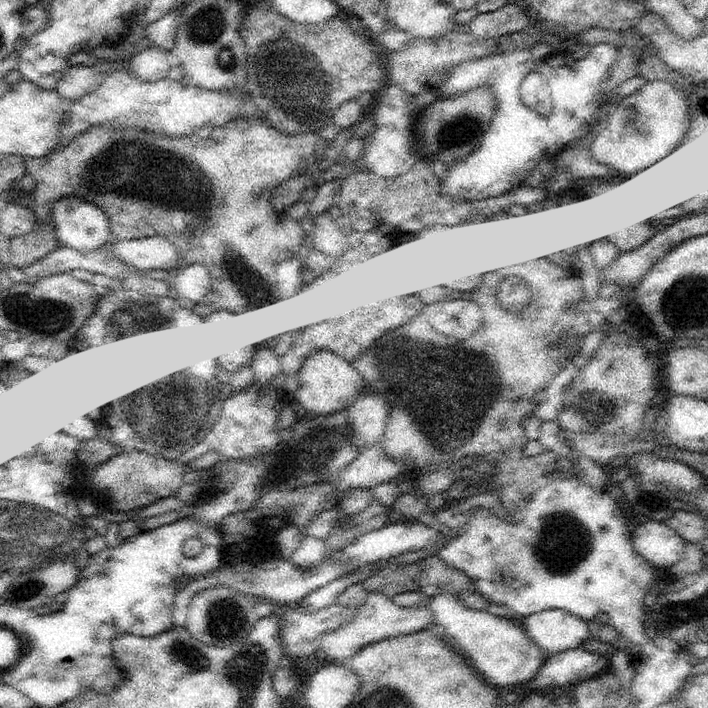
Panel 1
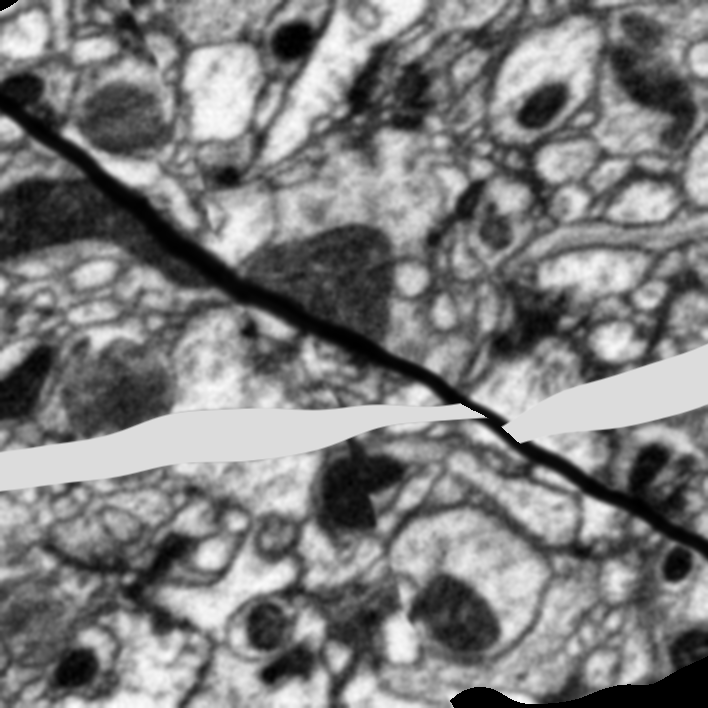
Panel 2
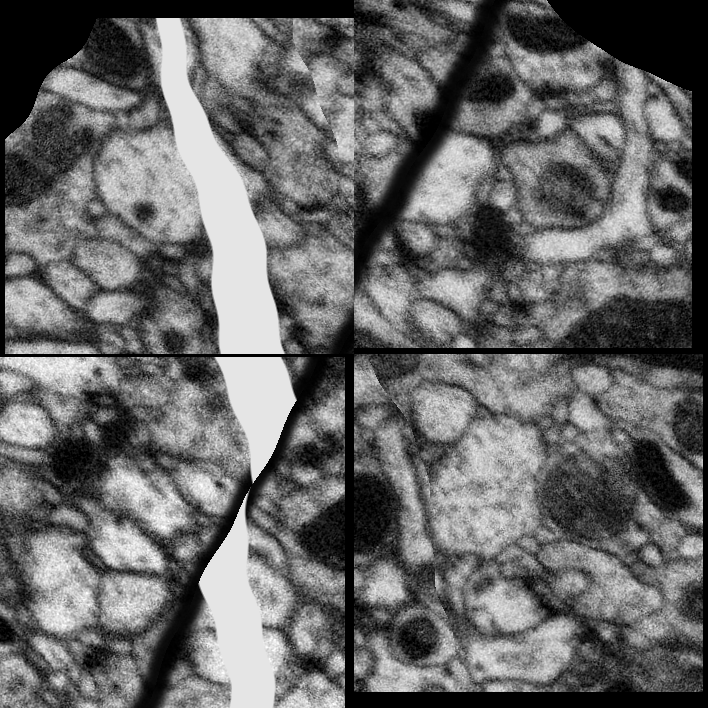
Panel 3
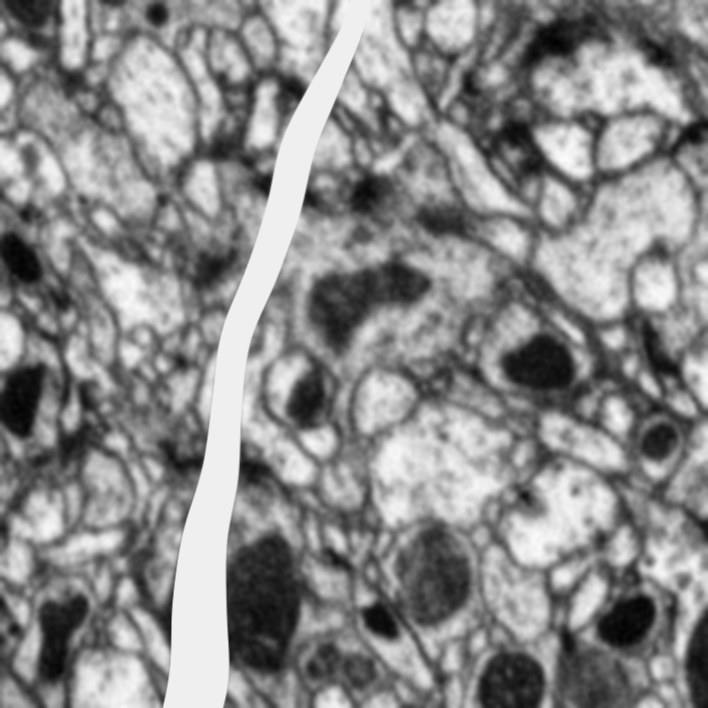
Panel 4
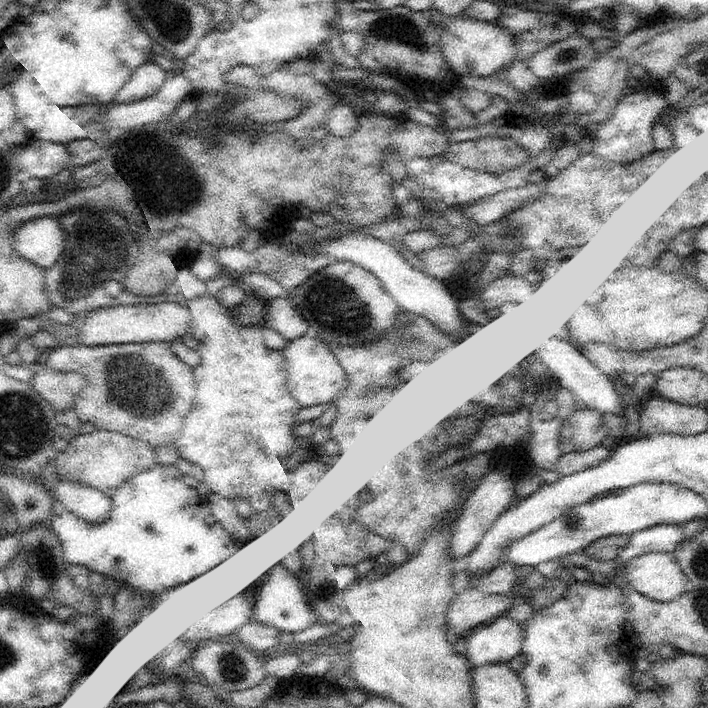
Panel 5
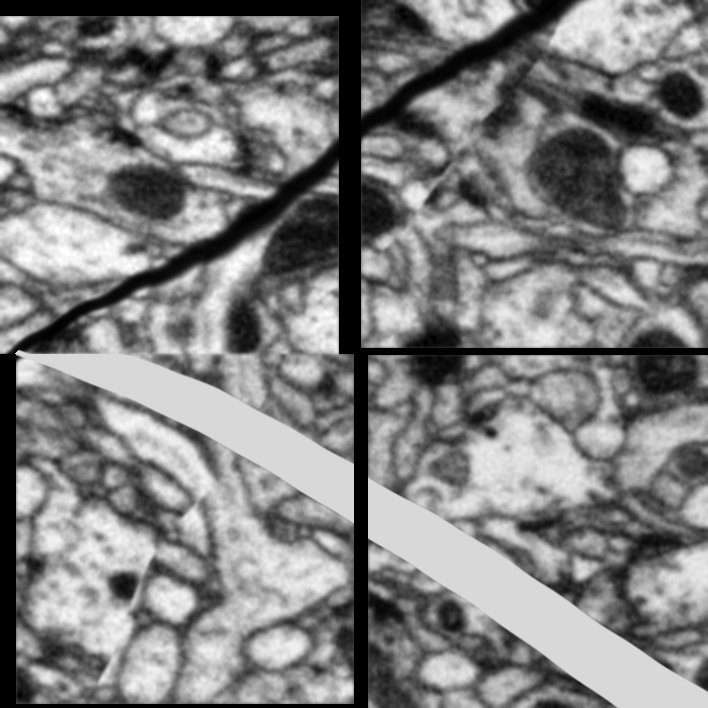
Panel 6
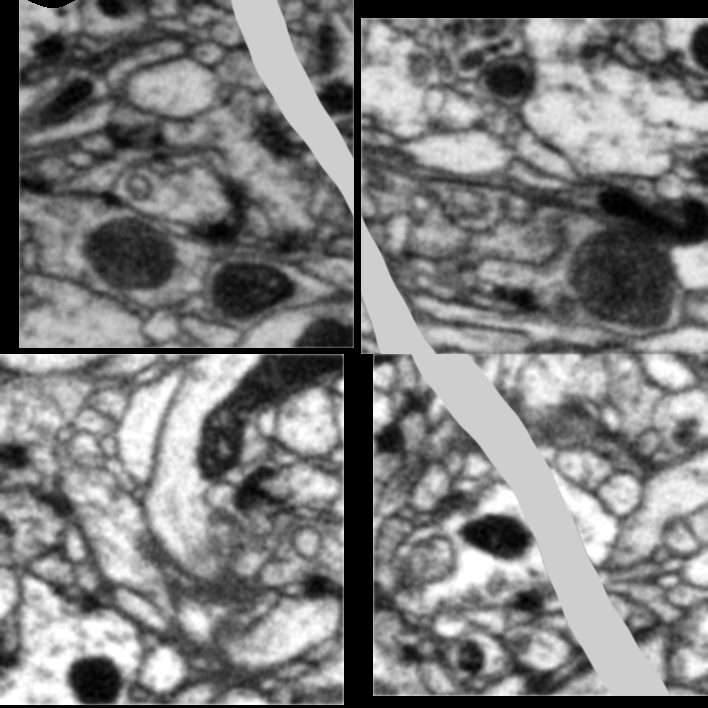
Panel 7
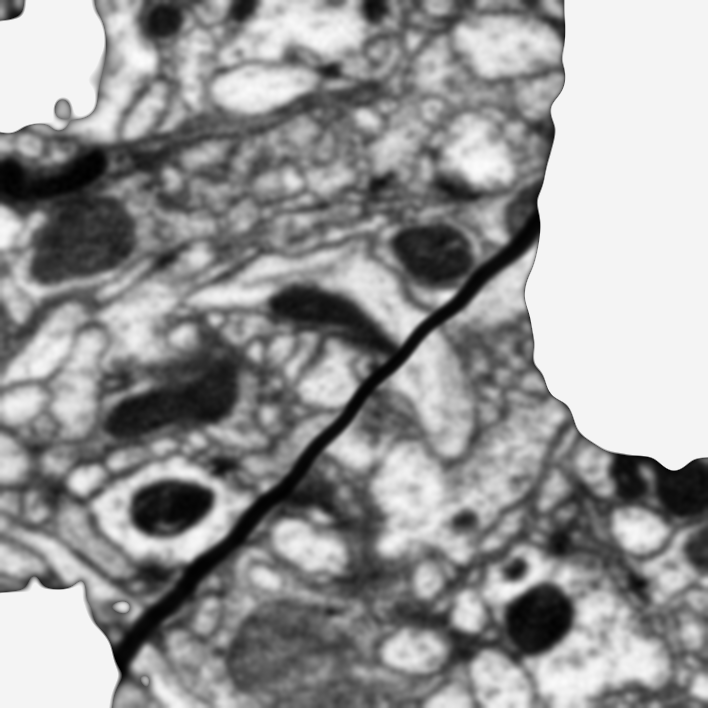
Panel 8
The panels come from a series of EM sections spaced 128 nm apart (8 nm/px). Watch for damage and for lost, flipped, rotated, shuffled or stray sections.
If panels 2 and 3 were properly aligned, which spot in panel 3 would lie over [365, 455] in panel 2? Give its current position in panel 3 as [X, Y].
[323, 521]

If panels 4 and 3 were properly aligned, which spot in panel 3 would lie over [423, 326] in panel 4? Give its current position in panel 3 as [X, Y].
[338, 417]

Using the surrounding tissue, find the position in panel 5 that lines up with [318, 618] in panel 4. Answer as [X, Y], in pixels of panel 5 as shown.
[144, 261]

